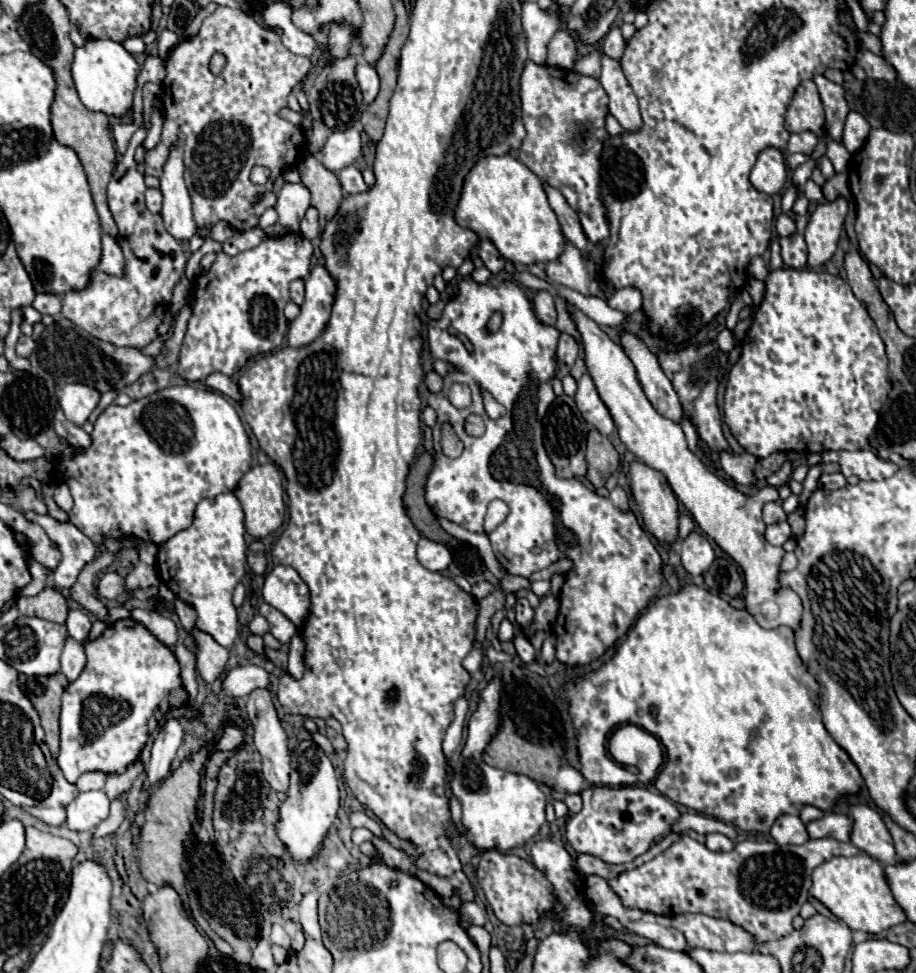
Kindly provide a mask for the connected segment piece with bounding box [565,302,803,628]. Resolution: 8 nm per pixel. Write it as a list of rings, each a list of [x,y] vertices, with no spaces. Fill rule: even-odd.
[[[565,302],[571,320],[575,322],[581,344],[585,352],[585,366],[591,374],[595,388],[609,408],[613,422],[617,426],[621,442],[627,446],[629,452],[633,452],[641,462],[647,466],[659,470],[667,482],[671,484],[675,496],[685,504],[697,526],[715,540],[715,544],[727,552],[741,568],[743,568],[747,612],[761,624],[763,628],[777,628],[777,626],[789,626],[797,628],[799,618],[803,612],[801,598],[789,590],[781,588],[777,582],[779,574],[779,562],[785,554],[783,548],[773,546],[765,540],[765,522],[761,516],[761,508],[779,498],[777,488],[765,486],[757,494],[743,494],[731,486],[727,486],[723,480],[719,480],[715,474],[711,474],[703,462],[687,448],[685,434],[679,424],[663,418],[655,412],[655,408],[649,404],[641,382],[637,380],[637,372],[633,368],[633,362],[621,346],[617,346],[595,320],[585,316],[577,306]]]

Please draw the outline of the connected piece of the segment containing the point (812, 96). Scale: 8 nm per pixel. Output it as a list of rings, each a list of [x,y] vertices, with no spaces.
[[[803,80],[797,90],[795,96],[787,108],[785,114],[785,128],[791,134],[799,134],[799,132],[813,132],[813,134],[823,134],[825,128],[825,116],[823,116],[823,104],[817,92],[817,86],[813,80]]]

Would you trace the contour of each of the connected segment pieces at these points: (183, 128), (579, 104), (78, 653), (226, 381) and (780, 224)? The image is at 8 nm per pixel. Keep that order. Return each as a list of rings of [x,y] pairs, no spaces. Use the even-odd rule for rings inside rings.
[[[219,6],[211,16],[203,20],[203,26],[197,36],[187,38],[179,42],[169,58],[165,60],[165,70],[167,76],[163,80],[163,134],[161,142],[153,148],[147,150],[145,154],[145,166],[161,168],[165,166],[165,160],[169,158],[169,148],[177,144],[177,130],[179,130],[179,140],[183,142],[183,164],[185,164],[185,184],[193,200],[193,216],[197,226],[209,226],[215,224],[217,220],[225,220],[233,230],[245,232],[251,230],[259,224],[261,214],[267,208],[273,208],[277,198],[271,192],[273,180],[281,174],[281,170],[295,166],[301,162],[303,150],[305,150],[305,136],[299,130],[299,126],[293,126],[287,120],[281,120],[277,116],[279,108],[287,106],[287,96],[311,72],[311,58],[309,56],[297,56],[291,54],[277,32],[271,28],[259,26],[251,16],[247,16],[243,10],[233,10],[227,6]],[[219,52],[227,58],[227,64],[223,66],[221,74],[213,74],[209,70],[211,56]],[[253,166],[265,166],[271,170],[271,178],[267,184],[257,186],[249,180],[249,174]],[[257,194],[263,194],[263,200],[253,206],[253,198]]]
[[[527,62],[519,80],[519,96],[527,130],[519,148],[519,160],[541,180],[563,192],[591,244],[607,240],[609,226],[599,200],[599,154],[609,134],[603,120],[607,114],[607,94],[599,80]]]
[[[67,638],[65,642],[65,650],[61,654],[61,672],[67,676],[69,682],[73,682],[85,668],[85,652],[81,650],[81,646]]]
[[[217,372],[217,374],[207,376],[205,384],[207,384],[209,388],[213,388],[213,390],[217,390],[217,392],[229,396],[229,398],[233,398],[235,402],[241,402],[241,400],[243,400],[243,398],[241,398],[241,392],[239,392],[239,386],[237,386],[229,376],[223,376],[223,374]]]
[[[781,214],[781,216],[777,218],[775,228],[777,228],[777,234],[779,234],[779,236],[791,236],[793,232],[797,232],[795,222],[793,222],[793,220],[791,220],[787,214]]]

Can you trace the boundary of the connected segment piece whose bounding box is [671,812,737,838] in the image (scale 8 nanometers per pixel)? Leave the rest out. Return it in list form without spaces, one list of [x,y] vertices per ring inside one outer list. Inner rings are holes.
[[[685,812],[679,816],[679,820],[673,824],[671,832],[677,832],[677,834],[687,834],[689,830],[695,830],[699,834],[713,834],[713,832],[719,832],[719,834],[725,834],[727,838],[735,838],[735,828],[731,824],[725,824],[717,818],[711,818],[711,816],[705,816],[705,814],[697,814],[697,812]]]

